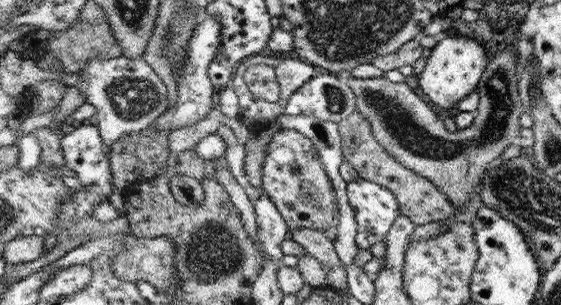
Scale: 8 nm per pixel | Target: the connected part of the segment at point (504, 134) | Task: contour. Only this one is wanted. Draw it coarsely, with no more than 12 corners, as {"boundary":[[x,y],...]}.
{"boundary":[[493,50],[474,124],[405,82],[347,81],[397,162],[466,206],[520,136],[519,52]]}

